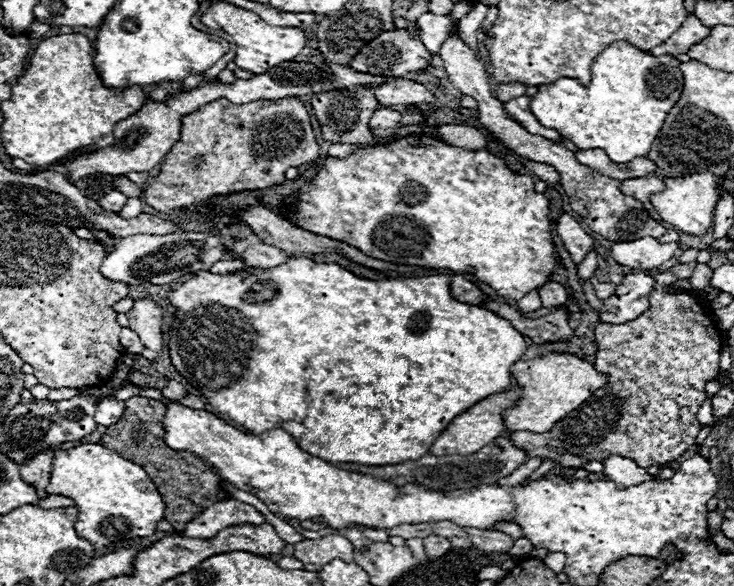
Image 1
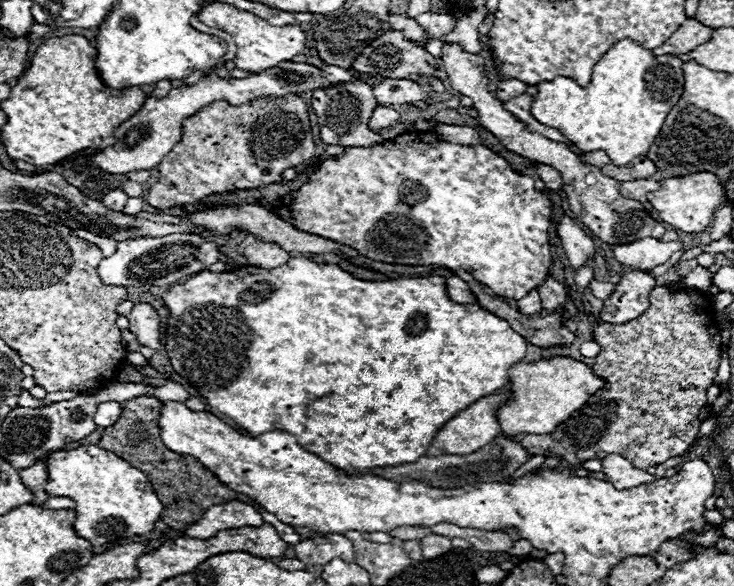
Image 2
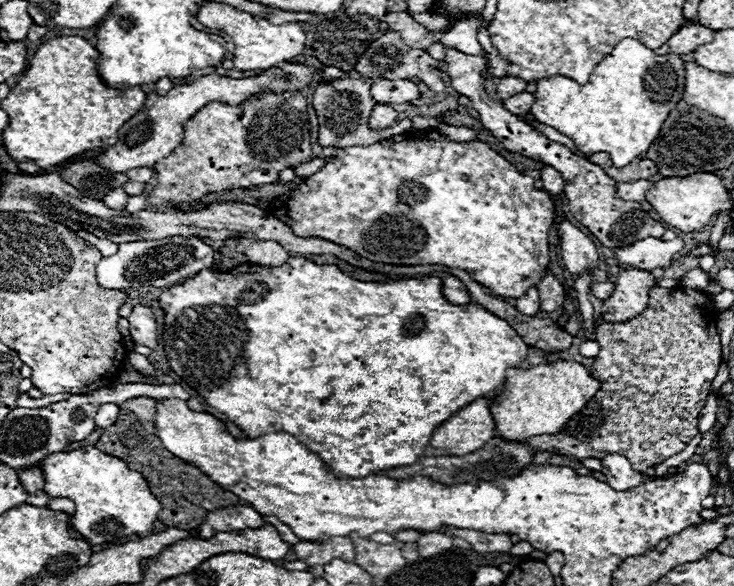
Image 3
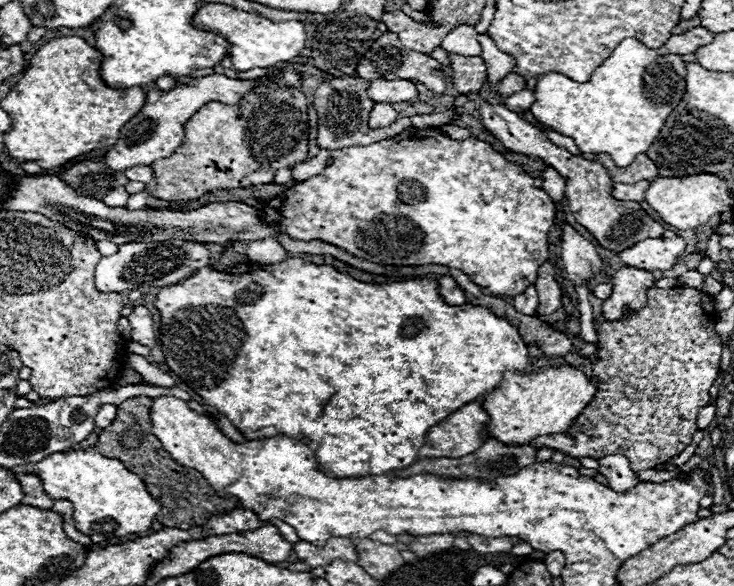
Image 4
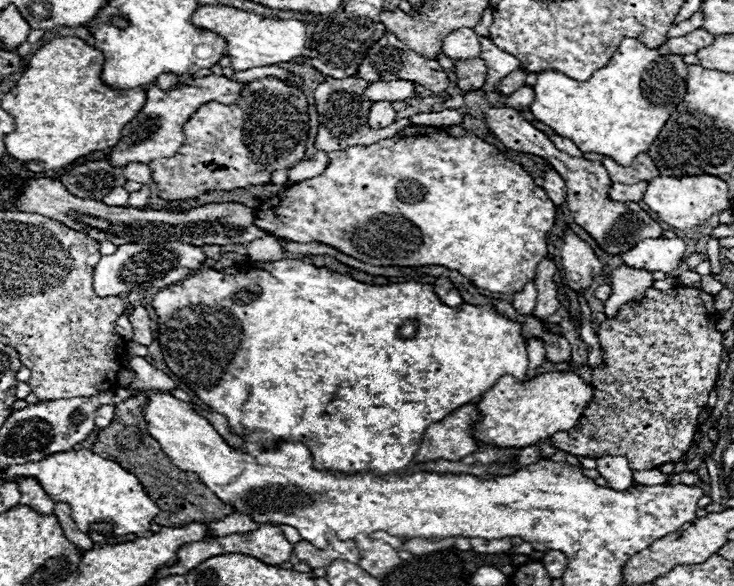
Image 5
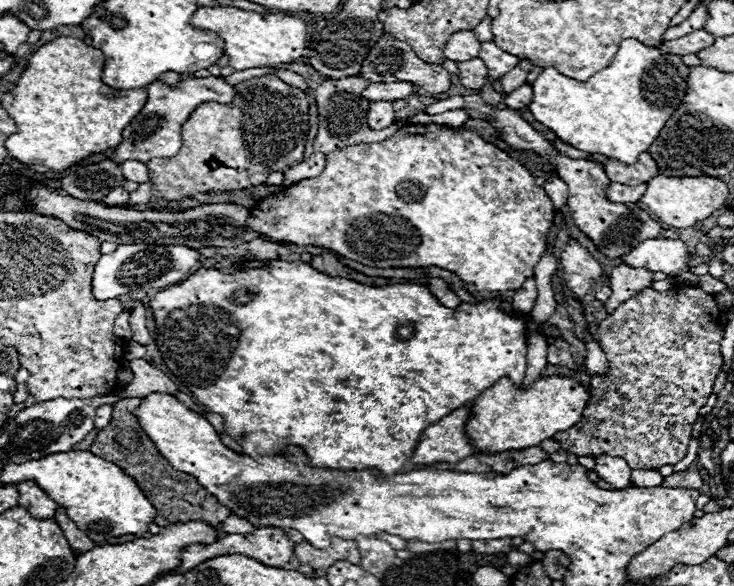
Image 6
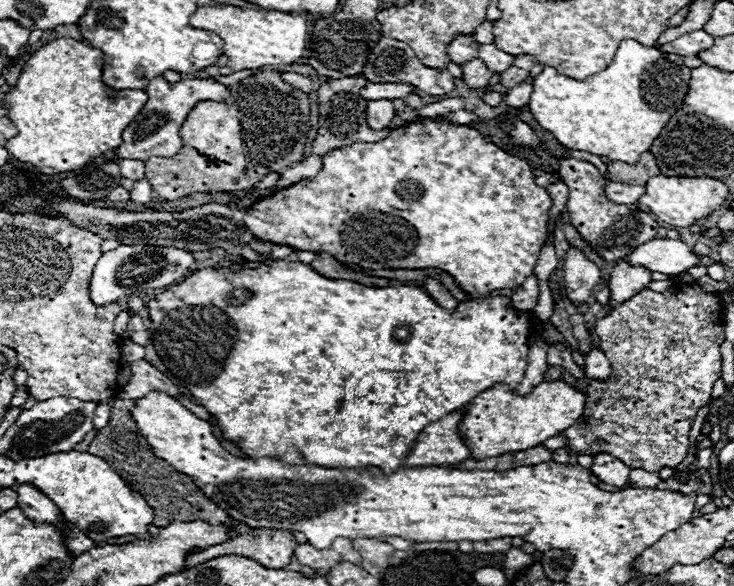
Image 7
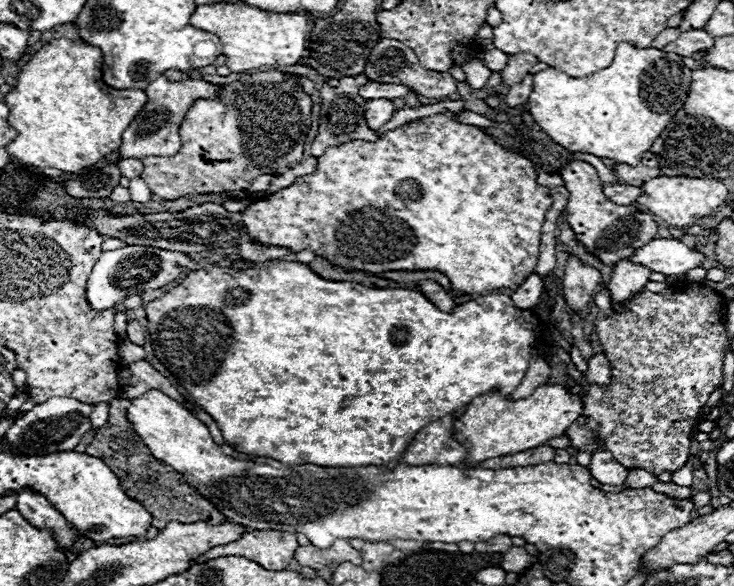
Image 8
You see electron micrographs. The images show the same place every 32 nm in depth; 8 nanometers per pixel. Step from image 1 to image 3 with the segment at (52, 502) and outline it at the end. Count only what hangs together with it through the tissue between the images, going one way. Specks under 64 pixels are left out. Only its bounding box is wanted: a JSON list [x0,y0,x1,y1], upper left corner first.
[48,498,74,514]

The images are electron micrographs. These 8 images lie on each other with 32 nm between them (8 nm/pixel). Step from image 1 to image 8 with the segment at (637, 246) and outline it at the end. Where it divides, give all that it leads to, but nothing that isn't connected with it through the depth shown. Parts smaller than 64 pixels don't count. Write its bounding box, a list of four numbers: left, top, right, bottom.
[628,238,704,276]

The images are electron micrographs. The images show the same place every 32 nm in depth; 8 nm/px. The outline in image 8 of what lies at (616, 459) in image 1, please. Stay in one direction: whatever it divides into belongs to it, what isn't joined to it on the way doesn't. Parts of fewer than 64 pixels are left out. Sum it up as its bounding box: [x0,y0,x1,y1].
[588,450,630,486]

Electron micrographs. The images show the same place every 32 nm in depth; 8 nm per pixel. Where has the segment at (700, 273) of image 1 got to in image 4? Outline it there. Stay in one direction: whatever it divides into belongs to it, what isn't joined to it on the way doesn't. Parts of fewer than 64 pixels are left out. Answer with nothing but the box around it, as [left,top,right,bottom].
[678,270,704,288]

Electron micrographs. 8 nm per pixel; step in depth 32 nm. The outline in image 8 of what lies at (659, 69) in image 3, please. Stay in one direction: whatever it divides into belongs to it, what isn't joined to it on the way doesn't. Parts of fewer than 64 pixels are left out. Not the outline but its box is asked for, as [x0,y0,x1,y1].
[528,42,692,166]

